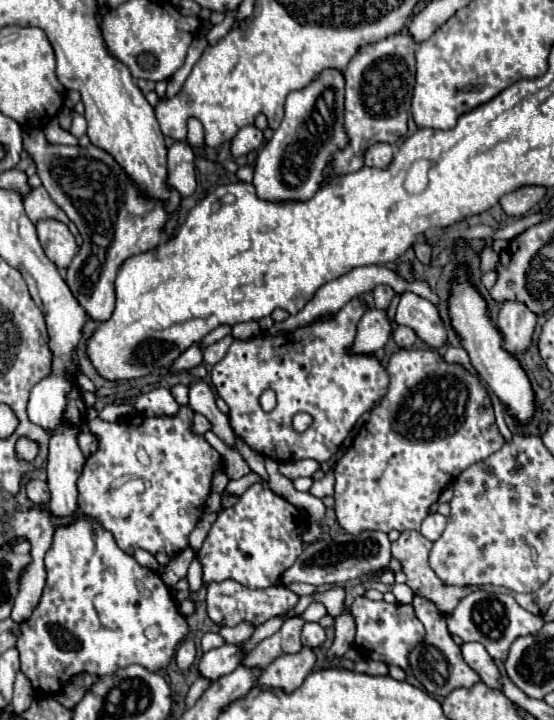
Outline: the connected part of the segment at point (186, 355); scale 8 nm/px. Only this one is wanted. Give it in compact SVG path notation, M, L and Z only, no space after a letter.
M192 343L184 353L180 353L180 357L168 367L170 373L178 373L178 371L188 371L194 369L202 363L202 345L200 343Z

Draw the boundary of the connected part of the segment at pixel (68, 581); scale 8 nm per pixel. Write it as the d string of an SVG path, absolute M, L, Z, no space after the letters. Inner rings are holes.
M74 519L74 523L68 527L60 527L60 531L56 531L56 539L46 555L46 571L48 579L40 603L30 619L20 623L20 637L16 641L16 649L20 653L20 671L30 679L38 699L58 695L72 677L82 673L104 677L114 675L118 669L132 663L142 665L148 671L166 669L176 647L188 635L188 623L178 611L176 601L160 575L138 565L134 557L124 555L124 551L116 547L112 535L108 535L108 531L100 531L92 519L88 519L88 523L84 523L84 519ZM136 579L150 589L150 597L140 595L136 589ZM152 625L160 627L160 635L156 639L146 637L146 629Z

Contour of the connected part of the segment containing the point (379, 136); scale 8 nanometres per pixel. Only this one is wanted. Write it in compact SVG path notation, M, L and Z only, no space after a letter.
M398 33L388 39L376 41L362 45L352 61L346 67L346 105L344 105L344 131L348 135L348 143L344 149L338 149L330 163L324 169L324 179L320 187L328 185L334 177L358 171L364 167L364 153L376 145L376 143L390 143L394 145L400 137L406 135L408 131L408 111L410 111L410 99L412 99L412 89L414 89L414 75L416 75L416 61L414 61L414 49L416 43L408 33Z

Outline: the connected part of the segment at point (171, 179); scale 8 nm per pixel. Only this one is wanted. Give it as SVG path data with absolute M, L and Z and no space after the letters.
M176 141L168 149L168 183L178 189L182 197L192 195L196 189L194 151L184 141Z

